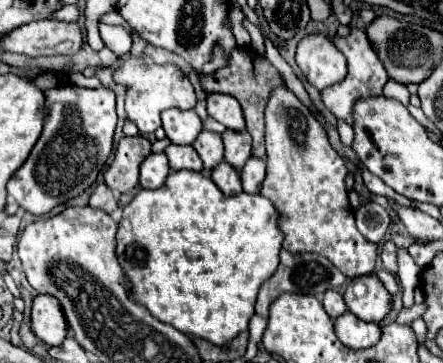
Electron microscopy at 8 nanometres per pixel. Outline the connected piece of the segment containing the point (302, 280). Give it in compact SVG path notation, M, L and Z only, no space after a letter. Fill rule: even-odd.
M286 249L280 251L280 265L276 269L276 273L266 281L266 285L262 285L260 293L258 293L258 301L256 301L256 315L260 317L268 317L268 307L270 303L280 297L282 293L302 293L302 295L314 295L322 301L324 291L338 287L346 281L346 277L342 277L342 273L326 259L326 257L318 257L314 253L300 253L300 255L292 255Z

